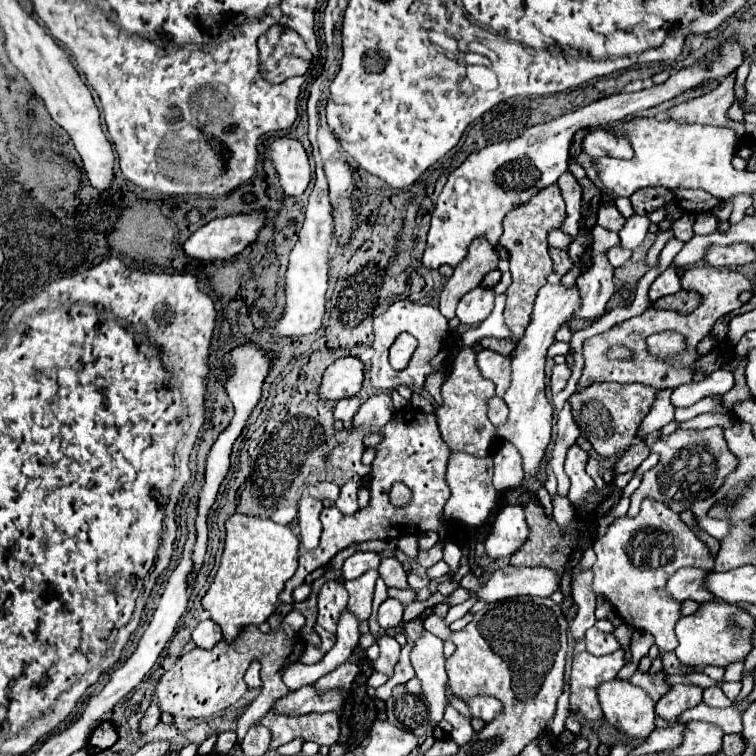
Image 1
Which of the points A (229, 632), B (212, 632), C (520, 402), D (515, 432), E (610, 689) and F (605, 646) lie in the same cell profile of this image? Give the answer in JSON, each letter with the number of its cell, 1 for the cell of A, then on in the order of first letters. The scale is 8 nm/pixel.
{"A":1,"B":2,"C":3,"D":3,"E":4,"F":5}

